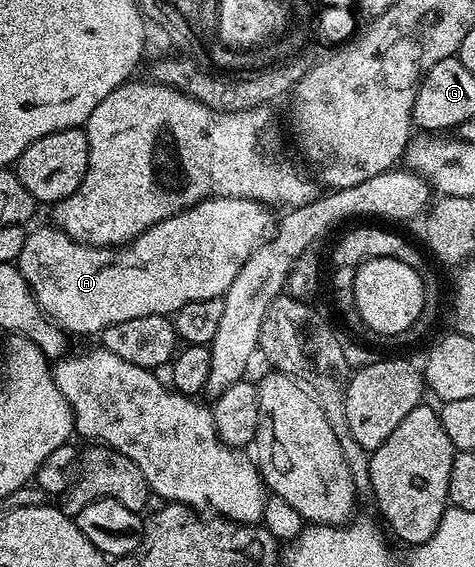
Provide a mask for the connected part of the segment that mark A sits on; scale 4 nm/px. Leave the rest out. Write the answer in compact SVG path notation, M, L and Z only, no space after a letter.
M211 197L152 225L152 229L121 247L90 247L87 243L70 239L68 233L57 225L38 227L27 234L16 266L24 281L28 281L40 309L57 327L71 336L97 336L108 329L108 325L116 325L116 321L153 315L170 317L192 301L221 299L232 281L236 281L236 273L240 273L244 261L248 261L253 251L271 234L269 213L263 204L251 199Z

